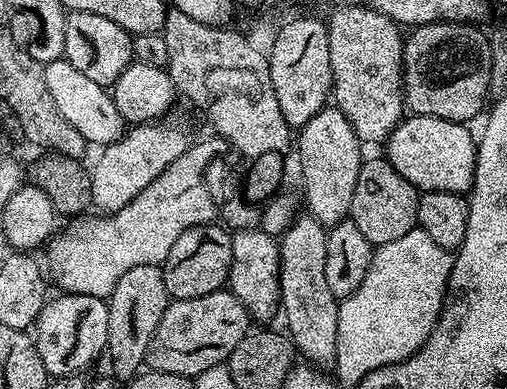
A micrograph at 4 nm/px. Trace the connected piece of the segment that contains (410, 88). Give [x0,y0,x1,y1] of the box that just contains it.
[401,23,491,124]

